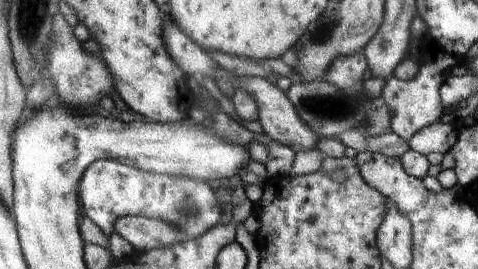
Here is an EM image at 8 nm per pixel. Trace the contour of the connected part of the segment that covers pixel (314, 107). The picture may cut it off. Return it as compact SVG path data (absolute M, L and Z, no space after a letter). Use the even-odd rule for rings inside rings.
M319 79L292 84L285 91L285 96L289 97L301 120L304 120L305 124L308 124L317 136L338 138L341 132L353 129L359 122L365 122L370 110L377 110L378 106L383 104L381 96L377 99L373 98L367 92L363 92L361 88L363 88L363 81L351 86L351 88L339 90L339 88L331 86L329 82Z

